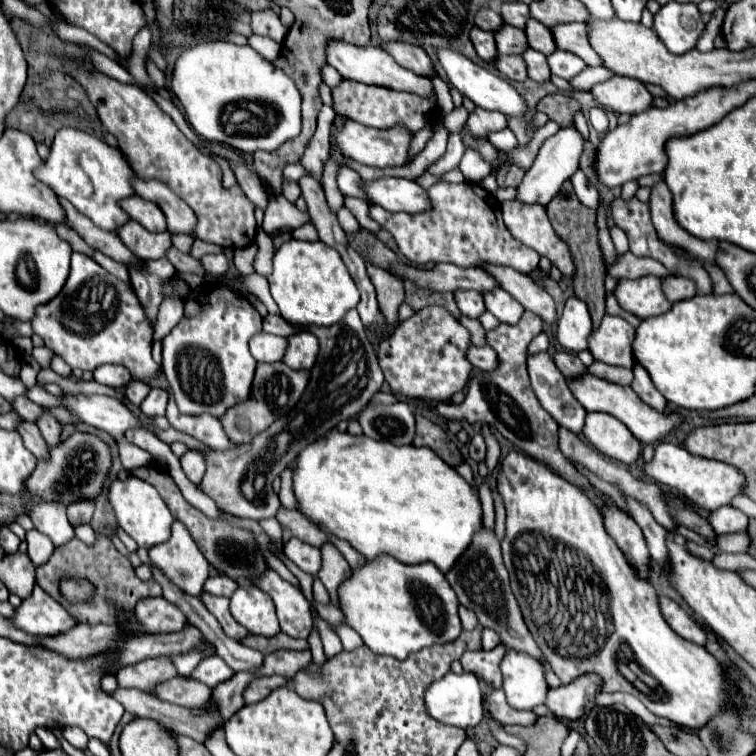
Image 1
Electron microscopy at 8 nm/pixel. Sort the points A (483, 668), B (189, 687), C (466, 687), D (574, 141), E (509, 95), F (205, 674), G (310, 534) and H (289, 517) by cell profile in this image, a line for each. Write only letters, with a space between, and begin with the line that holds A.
A
B
C
D
E
F
G H

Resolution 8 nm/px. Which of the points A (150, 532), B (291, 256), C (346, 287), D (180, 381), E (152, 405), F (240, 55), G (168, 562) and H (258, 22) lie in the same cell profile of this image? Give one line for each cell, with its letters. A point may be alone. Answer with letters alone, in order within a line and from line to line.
A
B C
D
E
F
G
H

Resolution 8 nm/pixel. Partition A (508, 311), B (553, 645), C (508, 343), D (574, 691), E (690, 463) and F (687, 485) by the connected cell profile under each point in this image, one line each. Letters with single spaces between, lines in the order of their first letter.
A
B
C
D
E F

